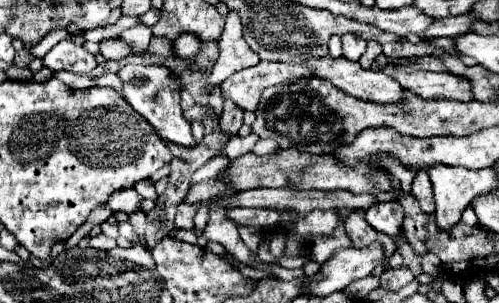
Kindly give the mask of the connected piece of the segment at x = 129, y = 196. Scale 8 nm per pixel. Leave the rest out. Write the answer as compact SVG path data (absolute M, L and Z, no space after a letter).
M131 188L131 190L123 190L123 192L113 194L113 198L109 198L107 206L109 206L113 212L121 210L121 212L127 212L127 214L129 214L129 212L141 208L141 200L143 200L143 198Z

